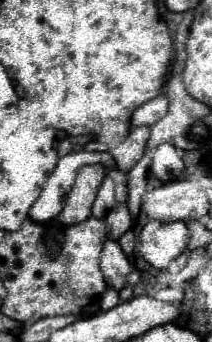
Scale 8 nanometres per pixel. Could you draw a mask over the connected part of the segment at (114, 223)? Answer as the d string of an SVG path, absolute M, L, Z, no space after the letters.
M118 203L108 215L106 215L106 223L110 227L110 237L120 239L122 233L126 233L132 227L132 219L130 219L130 211L126 207L126 203Z

